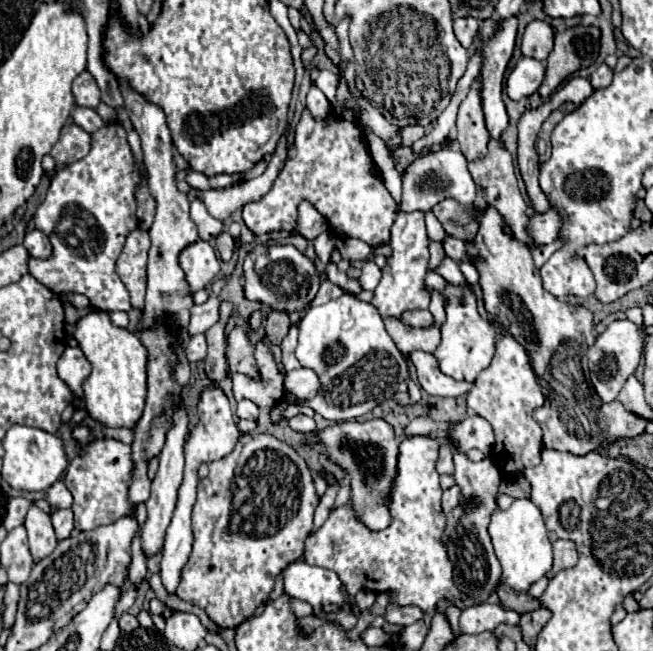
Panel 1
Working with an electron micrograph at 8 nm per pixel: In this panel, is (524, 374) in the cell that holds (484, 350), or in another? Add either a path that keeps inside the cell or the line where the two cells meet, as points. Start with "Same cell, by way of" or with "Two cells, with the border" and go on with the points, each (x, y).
Two cells, with the border (474, 382), (476, 382), (479, 374), (484, 369), (490, 367), (490, 363), (495, 355), (498, 339), (503, 334), (507, 334)

